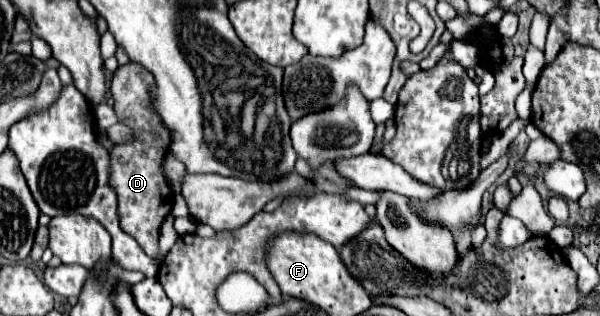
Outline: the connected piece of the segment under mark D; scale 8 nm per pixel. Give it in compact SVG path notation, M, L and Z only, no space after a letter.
M128 62L126 66L120 66L114 72L112 78L112 96L116 100L114 110L120 122L134 130L136 138L130 144L120 144L112 148L110 184L118 194L118 214L120 214L122 230L130 234L148 256L158 260L160 226L166 220L166 216L172 212L172 202L174 202L174 192L164 174L164 158L170 148L172 130L166 128L164 120L160 120L160 114L154 112L154 98L150 94L152 86L154 86L154 76L136 62Z

